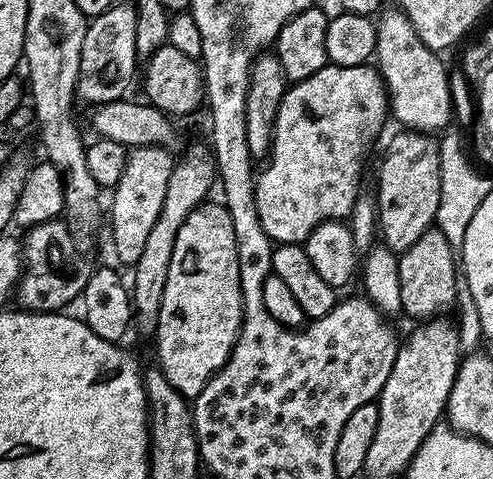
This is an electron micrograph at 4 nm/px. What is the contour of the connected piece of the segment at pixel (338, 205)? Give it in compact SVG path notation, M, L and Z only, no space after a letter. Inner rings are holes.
M362 63L352 67L336 67L328 65L323 67L313 77L309 77L300 83L291 83L288 86L283 99L279 103L277 115L275 117L275 128L271 134L271 150L269 158L266 160L267 168L260 170L255 177L255 204L257 205L257 217L261 219L261 229L271 238L272 244L281 243L302 243L306 244L309 233L317 226L330 219L346 220L350 216L356 199L361 194L359 188L359 178L363 175L363 158L367 155L367 150L371 147L371 142L379 135L379 130L383 127L383 122L389 119L389 100L387 97L387 87L383 84L383 77L374 66Z

